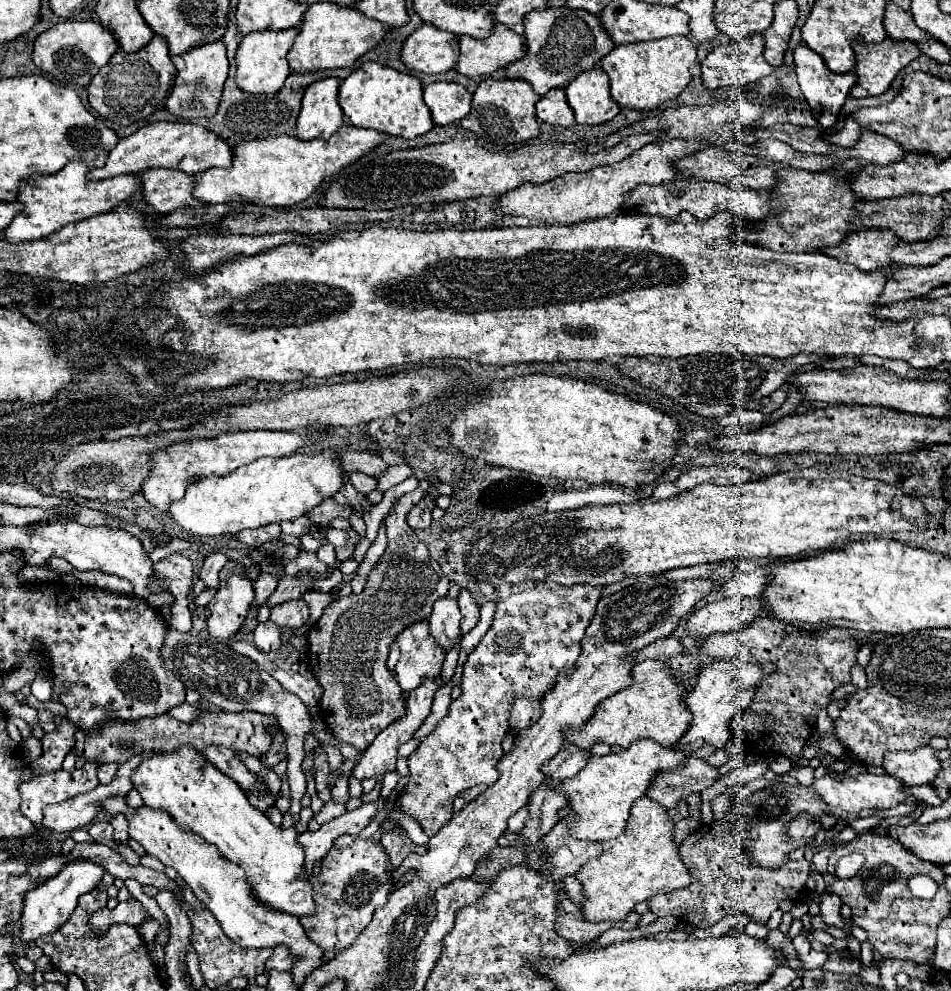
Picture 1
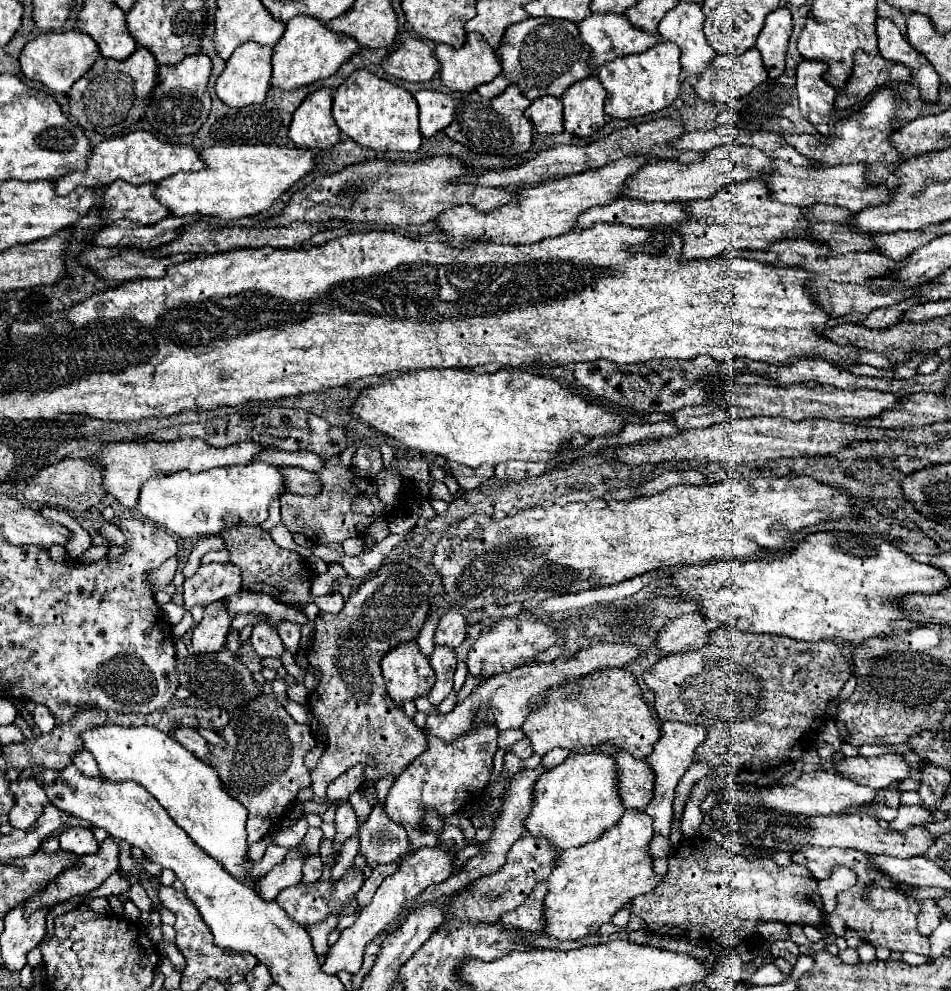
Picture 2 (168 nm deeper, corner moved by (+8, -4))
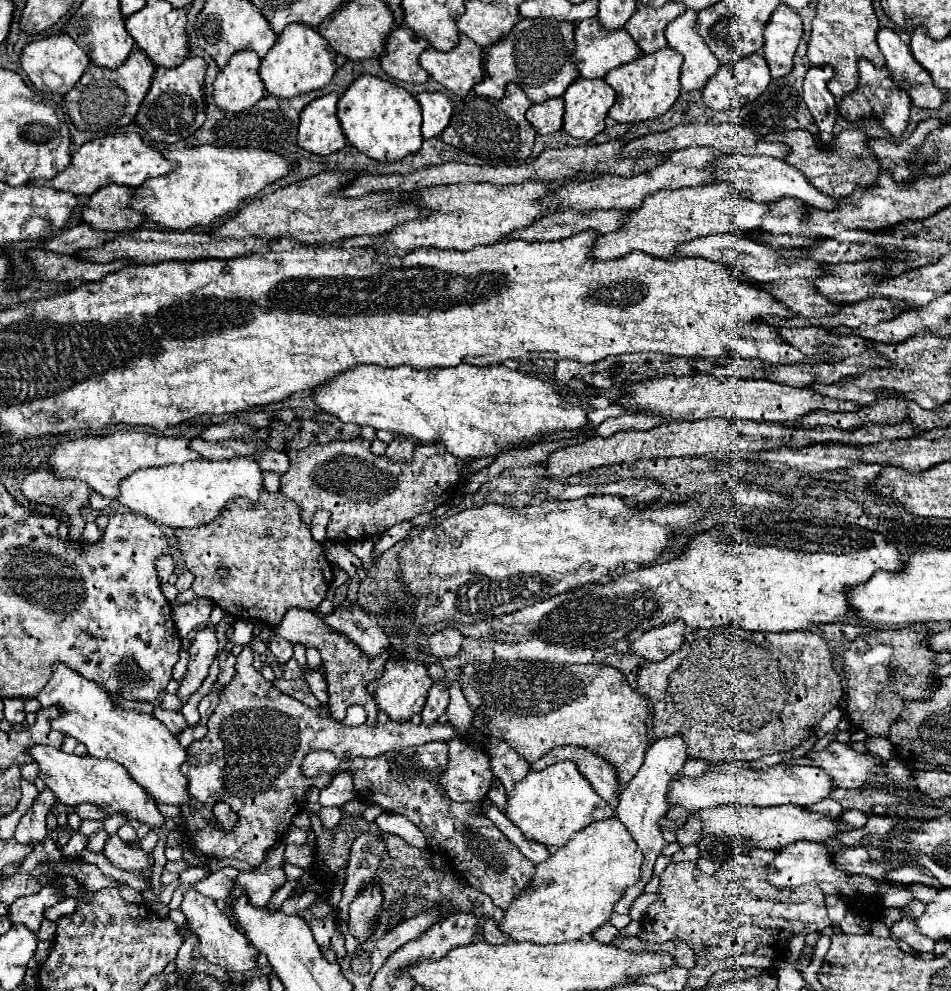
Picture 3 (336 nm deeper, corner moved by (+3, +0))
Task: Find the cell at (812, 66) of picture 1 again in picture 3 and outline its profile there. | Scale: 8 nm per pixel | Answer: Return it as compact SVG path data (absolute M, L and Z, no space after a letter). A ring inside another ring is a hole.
M814 66L804 78L804 102L814 116L820 132L830 134L838 116L834 96L828 90L828 80L832 80L834 70L830 66Z

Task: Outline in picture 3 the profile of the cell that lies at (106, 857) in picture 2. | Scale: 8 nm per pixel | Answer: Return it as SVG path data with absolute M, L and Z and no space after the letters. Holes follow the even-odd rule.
M42 888L38 894L28 896L28 898L20 898L16 900L10 908L8 908L8 916L12 924L24 924L30 932L38 932L40 924L42 924L42 916L44 910L58 904L60 896L58 896L58 888Z

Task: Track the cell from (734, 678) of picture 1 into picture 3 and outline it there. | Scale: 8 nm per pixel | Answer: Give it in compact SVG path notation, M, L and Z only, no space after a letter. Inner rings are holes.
M672 736L670 738L661 738L654 741L647 749L645 760L640 766L640 770L636 772L636 776L630 780L628 788L620 794L620 802L616 806L616 818L628 828L628 832L632 834L632 838L636 840L638 848L644 854L644 864L640 868L640 884L634 884L632 888L628 888L628 892L624 892L624 896L616 902L614 914L628 914L630 906L634 904L634 900L644 894L644 886L650 882L652 878L652 866L656 862L656 858L660 856L662 848L666 846L664 838L662 838L662 830L658 826L658 820L668 812L668 802L666 802L666 792L672 784L672 778L678 777L683 768L685 761L689 758L686 752L686 742L682 736Z

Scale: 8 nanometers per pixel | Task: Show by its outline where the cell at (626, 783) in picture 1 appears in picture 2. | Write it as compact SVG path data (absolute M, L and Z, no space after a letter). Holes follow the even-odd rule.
M601 752L571 754L563 764L551 768L537 780L533 810L525 826L533 836L545 836L557 848L567 850L603 836L603 832L619 822L623 812L615 758Z

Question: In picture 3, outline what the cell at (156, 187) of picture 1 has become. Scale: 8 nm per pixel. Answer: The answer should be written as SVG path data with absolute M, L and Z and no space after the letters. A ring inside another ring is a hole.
M118 184L100 188L82 208L82 222L94 230L134 230L144 220L144 216L128 208L132 192L132 188Z

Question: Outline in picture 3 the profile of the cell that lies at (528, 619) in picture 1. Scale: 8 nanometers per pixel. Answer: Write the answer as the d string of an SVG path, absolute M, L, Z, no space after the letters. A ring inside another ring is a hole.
M450 740L450 762L440 776L440 784L454 802L482 802L492 784L490 758L482 750L474 750L468 740Z

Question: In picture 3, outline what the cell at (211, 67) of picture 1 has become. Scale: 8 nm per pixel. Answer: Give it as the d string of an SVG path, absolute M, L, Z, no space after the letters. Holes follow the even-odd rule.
M190 56L176 68L156 68L150 90L142 100L134 120L140 128L144 128L150 140L176 144L192 136L204 124L204 118L206 118L204 88L202 88L204 74L206 74L206 62L200 56Z

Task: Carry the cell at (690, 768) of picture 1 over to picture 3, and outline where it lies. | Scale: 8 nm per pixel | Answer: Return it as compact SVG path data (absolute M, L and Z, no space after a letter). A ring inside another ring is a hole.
M578 746L552 748L550 752L546 752L544 758L532 762L530 770L544 770L546 766L556 764L560 760L572 760L576 764L576 768L580 770L580 774L592 784L594 792L600 794L600 798L604 798L612 806L618 804L616 770L606 760L602 760L600 756L596 756L592 752L586 752L584 748L578 748Z

